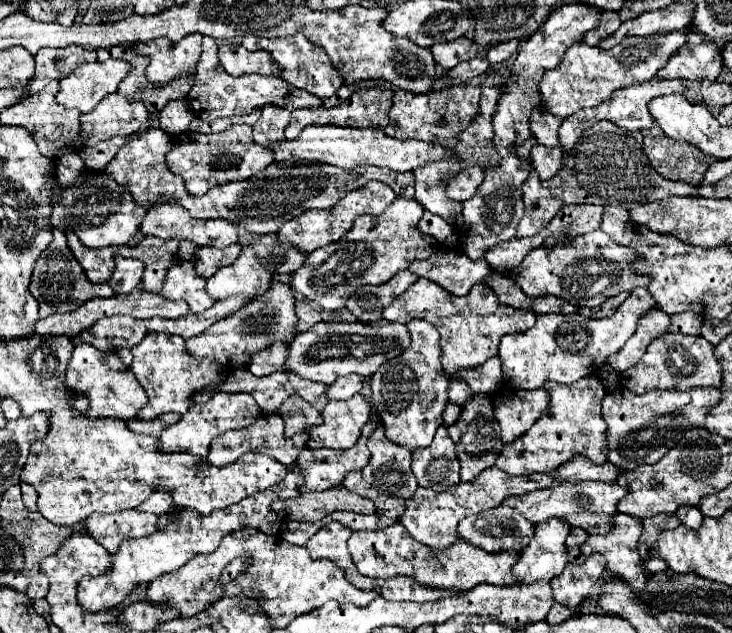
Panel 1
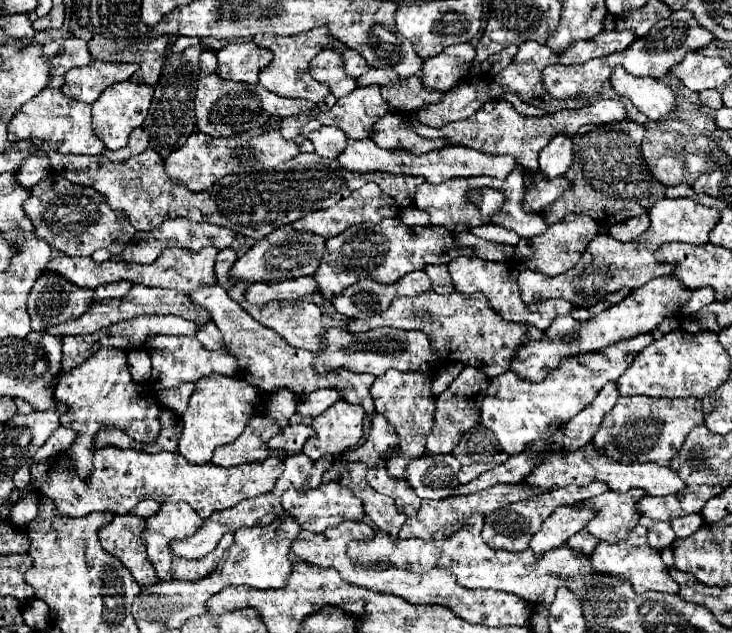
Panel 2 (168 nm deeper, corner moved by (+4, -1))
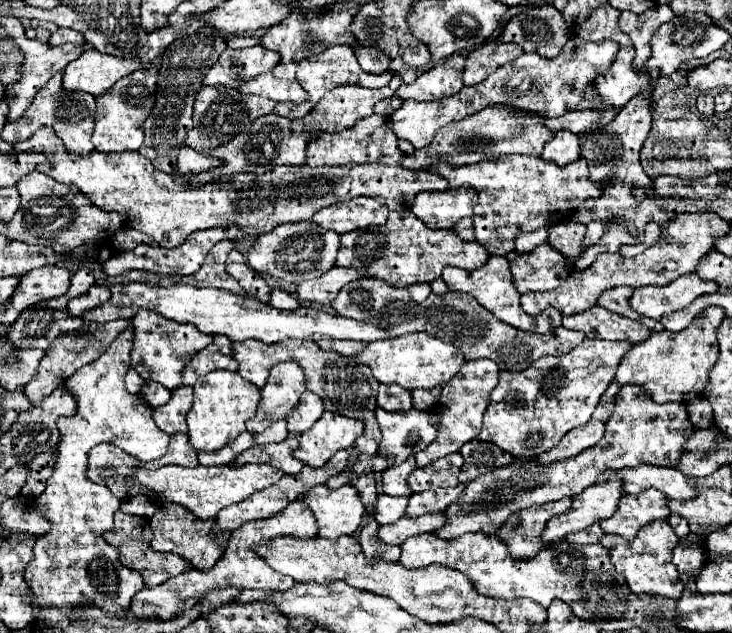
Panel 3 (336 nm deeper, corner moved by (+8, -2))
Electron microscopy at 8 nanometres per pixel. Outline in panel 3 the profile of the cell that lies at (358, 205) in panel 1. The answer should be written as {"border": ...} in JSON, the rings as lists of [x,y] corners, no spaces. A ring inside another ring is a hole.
{"border":[[[356,197],[346,203],[334,203],[314,213],[312,221],[324,229],[336,233],[348,233],[354,229],[366,229],[372,225],[384,225],[388,219],[388,207],[372,197]]]}

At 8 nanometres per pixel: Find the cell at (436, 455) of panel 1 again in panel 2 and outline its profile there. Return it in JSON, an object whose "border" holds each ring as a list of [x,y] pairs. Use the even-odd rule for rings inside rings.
{"border":[[[424,454],[412,458],[406,480],[420,498],[450,498],[458,488],[460,462],[454,454]]]}

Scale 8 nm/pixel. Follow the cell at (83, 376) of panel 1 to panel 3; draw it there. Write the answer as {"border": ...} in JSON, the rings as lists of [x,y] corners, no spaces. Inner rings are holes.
{"border":[[[130,325],[96,361],[84,365],[66,381],[66,387],[76,395],[78,413],[74,417],[58,419],[60,455],[46,491],[34,501],[36,509],[50,519],[52,531],[36,539],[34,561],[28,563],[24,575],[40,605],[60,605],[64,611],[72,611],[64,605],[92,599],[96,605],[106,607],[106,611],[124,611],[144,585],[142,575],[124,567],[120,563],[120,551],[110,547],[102,537],[104,531],[112,529],[112,515],[120,507],[120,501],[114,499],[106,487],[84,479],[88,451],[98,443],[114,444],[126,453],[136,455],[138,461],[160,459],[168,449],[170,437],[156,427],[150,405],[140,395],[128,393],[124,387],[132,337],[134,327]]]}

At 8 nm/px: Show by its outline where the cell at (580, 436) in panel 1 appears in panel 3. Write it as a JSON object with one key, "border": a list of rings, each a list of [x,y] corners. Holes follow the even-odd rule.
{"border":[[[640,465],[628,471],[606,471],[604,475],[600,475],[596,483],[604,483],[608,475],[620,475],[624,479],[626,493],[642,493],[644,489],[656,487],[658,491],[664,491],[668,499],[676,499],[676,501],[688,501],[698,495],[698,489],[690,485],[688,479],[680,475],[680,471],[672,471],[666,467]]]}

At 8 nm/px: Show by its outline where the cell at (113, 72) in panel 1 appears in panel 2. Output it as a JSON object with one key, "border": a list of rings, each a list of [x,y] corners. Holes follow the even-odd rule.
{"border":[[[98,62],[84,68],[72,68],[64,76],[62,94],[78,100],[78,102],[96,102],[96,98],[112,84],[128,80],[138,68],[134,64],[112,64],[112,62]]]}

